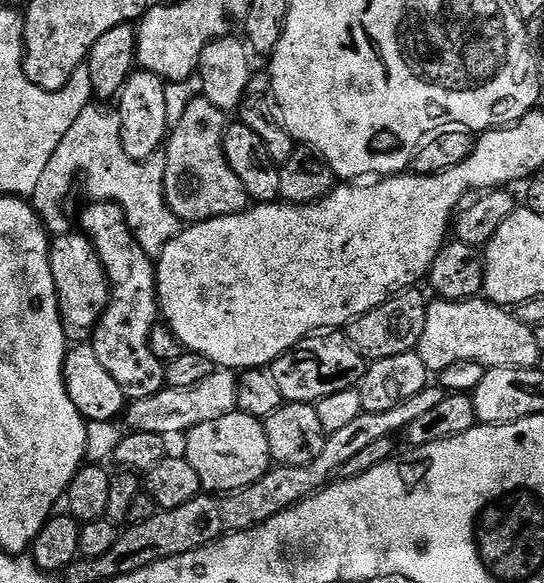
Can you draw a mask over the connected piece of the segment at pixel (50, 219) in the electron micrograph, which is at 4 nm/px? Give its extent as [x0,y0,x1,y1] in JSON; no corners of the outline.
[32,102,184,258]

